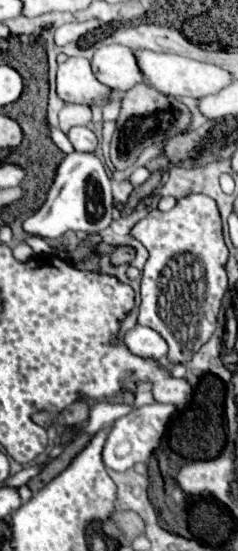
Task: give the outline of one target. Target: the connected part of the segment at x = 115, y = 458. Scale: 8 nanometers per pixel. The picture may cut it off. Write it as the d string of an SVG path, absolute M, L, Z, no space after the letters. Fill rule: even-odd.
M148 404L148 406L138 408L136 412L130 412L128 416L118 418L112 424L112 430L110 430L104 450L102 450L104 466L112 468L114 472L124 472L124 470L132 468L136 462L148 462L150 454L160 446L164 428L174 412L176 412L176 408L172 404Z

